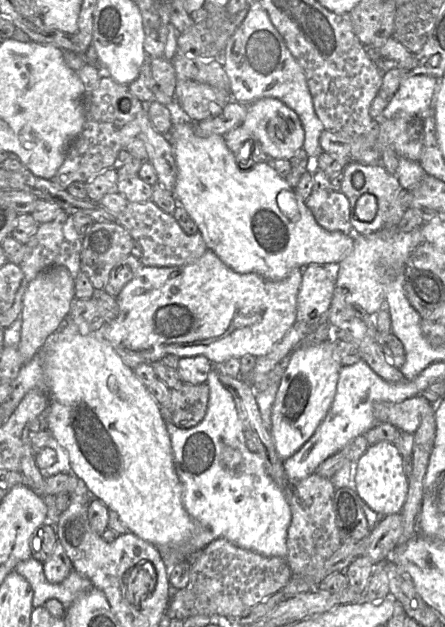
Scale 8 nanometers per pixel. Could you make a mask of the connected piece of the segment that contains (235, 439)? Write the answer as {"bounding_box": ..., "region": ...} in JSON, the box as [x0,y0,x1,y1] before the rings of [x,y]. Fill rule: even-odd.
{"bounding_box":[157,365,291,574],"region":[[[220,365],[210,370],[206,384],[209,387],[208,408],[198,425],[184,429],[171,422],[165,422],[171,440],[174,467],[182,485],[183,505],[197,525],[195,534],[188,542],[157,547],[167,574],[182,560],[193,557],[218,538],[225,538],[241,548],[268,557],[285,559],[287,555],[287,531],[291,522],[291,511],[286,496],[267,473],[260,454],[248,450],[234,398],[220,380]],[[226,448],[236,450],[240,454],[240,462],[233,469],[227,468],[222,461],[222,453]]]}

